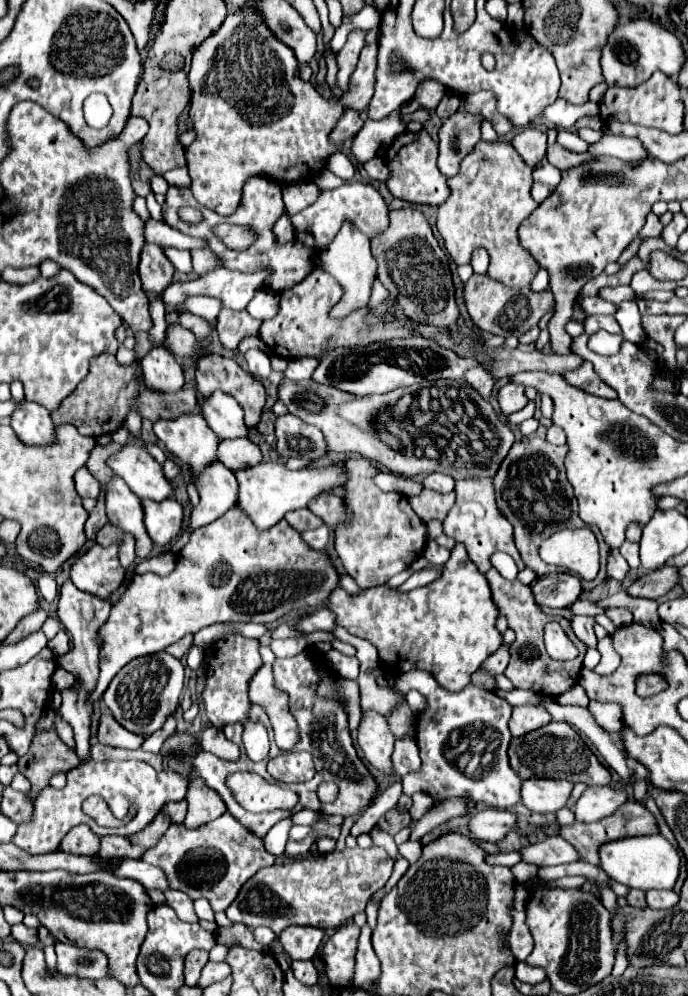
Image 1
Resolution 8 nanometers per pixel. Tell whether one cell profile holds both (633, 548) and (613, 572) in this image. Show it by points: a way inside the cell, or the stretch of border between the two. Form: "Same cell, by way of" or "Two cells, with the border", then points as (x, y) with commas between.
Two cells, with the border (619, 548), (622, 557), (624, 557), (624, 559), (626, 559), (626, 561), (628, 562), (631, 572)

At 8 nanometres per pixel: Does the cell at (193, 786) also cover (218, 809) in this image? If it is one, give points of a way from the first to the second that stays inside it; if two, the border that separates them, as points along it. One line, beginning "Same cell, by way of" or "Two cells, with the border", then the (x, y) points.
Same cell, by way of (203, 801)

